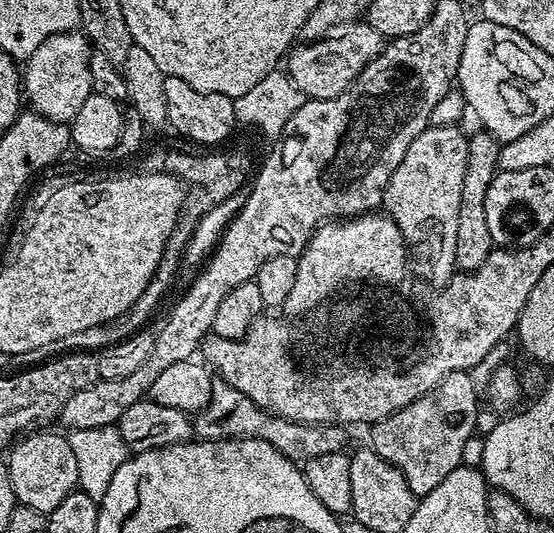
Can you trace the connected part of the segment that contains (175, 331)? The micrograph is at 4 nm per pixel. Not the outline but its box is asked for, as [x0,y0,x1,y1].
[59,97,407,430]

